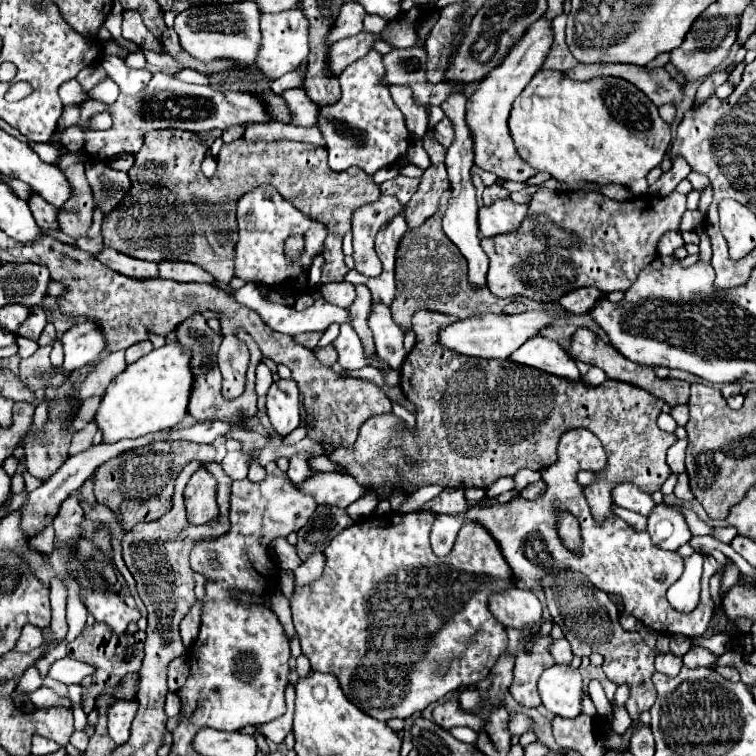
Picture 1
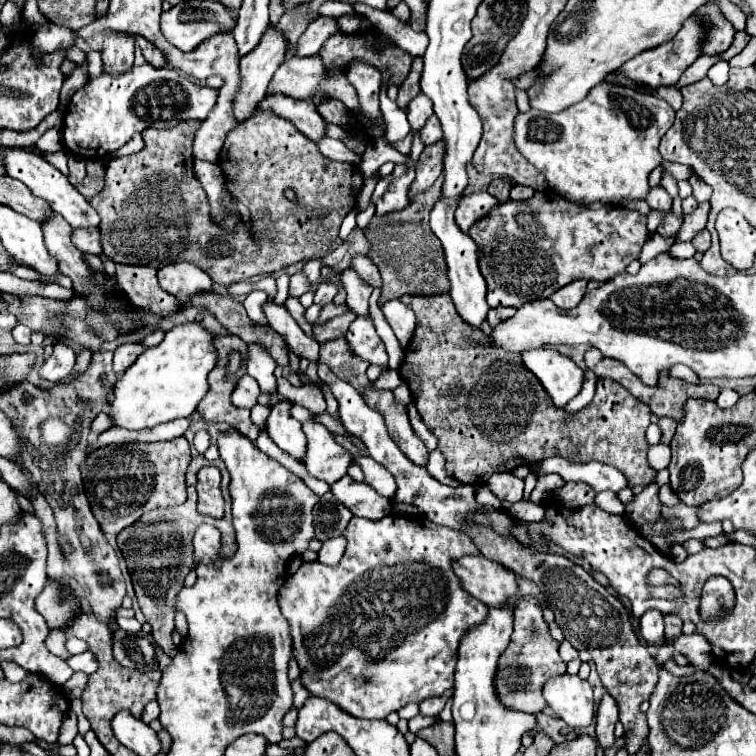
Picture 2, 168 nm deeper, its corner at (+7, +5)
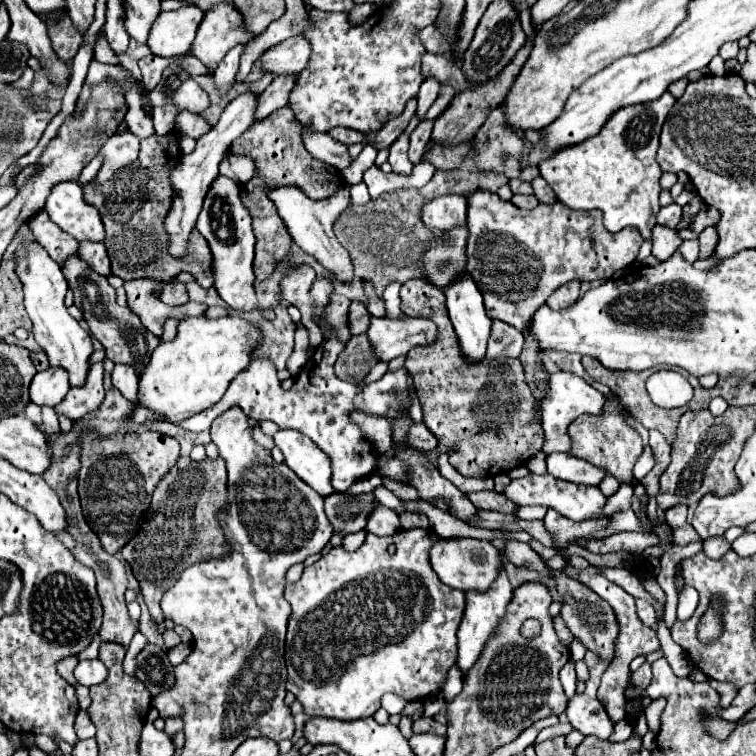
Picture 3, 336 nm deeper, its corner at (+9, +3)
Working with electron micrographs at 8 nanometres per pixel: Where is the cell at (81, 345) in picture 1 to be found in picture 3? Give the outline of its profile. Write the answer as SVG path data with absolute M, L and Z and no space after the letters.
M48 368L46 372L38 372L34 376L30 384L30 400L38 406L54 408L68 390L68 374L64 374L64 370Z

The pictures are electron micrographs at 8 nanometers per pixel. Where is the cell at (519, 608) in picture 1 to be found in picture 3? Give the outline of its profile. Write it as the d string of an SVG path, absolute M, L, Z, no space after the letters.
M438 538L430 548L430 564L436 570L440 582L458 590L488 590L488 586L496 580L498 568L502 564L500 552L488 540L476 538Z

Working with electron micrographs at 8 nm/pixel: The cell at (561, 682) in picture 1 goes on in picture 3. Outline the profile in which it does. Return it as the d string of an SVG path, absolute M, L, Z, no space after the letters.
M574 694L574 698L568 702L566 714L570 724L584 736L608 740L608 736L614 732L614 722L606 714L604 706L586 694Z

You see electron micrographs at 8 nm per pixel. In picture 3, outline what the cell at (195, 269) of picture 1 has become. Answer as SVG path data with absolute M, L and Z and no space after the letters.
M168 282L160 300L168 306L182 306L188 302L188 292L186 292L186 286L180 284L180 282Z

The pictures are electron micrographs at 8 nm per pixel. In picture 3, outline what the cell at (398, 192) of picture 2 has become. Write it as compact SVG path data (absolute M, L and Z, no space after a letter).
M400 134L398 140L390 146L390 158L388 162L392 164L392 172L396 174L410 174L412 164L408 162L408 134Z

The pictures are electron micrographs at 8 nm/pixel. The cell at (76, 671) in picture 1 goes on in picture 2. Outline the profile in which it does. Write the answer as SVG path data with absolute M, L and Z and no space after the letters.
M82 652L82 654L70 656L70 658L66 660L66 664L68 664L72 670L84 672L84 674L92 674L92 672L98 668L98 662L96 662L96 658L94 658L92 652Z

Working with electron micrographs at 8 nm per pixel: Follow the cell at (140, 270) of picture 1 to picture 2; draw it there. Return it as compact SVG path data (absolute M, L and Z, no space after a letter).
M116 264L116 280L138 308L152 308L152 312L162 312L162 316L178 312L178 300L160 288L156 268Z

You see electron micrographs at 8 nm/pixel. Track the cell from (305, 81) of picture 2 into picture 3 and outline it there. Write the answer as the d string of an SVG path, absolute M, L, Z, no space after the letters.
M274 78L270 82L270 86L258 96L258 104L256 104L256 112L254 112L254 120L264 120L268 118L274 110L288 106L288 94L292 90L292 82L296 78Z

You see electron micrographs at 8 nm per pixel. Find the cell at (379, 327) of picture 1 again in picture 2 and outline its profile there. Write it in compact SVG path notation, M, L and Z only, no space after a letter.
M352 268L342 270L342 284L346 288L346 304L356 316L368 316L368 298L372 294L372 286L366 284Z

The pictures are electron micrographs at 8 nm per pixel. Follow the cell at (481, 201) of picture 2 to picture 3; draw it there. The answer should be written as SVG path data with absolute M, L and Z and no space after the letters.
M446 194L430 200L420 218L426 228L430 230L450 230L452 226L464 226L466 224L466 198L458 194Z

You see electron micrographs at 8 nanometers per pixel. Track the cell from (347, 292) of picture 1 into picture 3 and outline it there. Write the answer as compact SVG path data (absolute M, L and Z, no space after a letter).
M298 264L288 268L286 276L280 280L280 292L282 300L290 306L296 306L302 312L301 323L309 331L309 346L317 348L323 341L323 335L312 320L312 302L308 298L308 290L316 278L316 272L306 266Z

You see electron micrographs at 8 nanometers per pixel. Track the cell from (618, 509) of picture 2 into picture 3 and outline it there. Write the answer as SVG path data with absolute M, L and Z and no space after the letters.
M606 474L606 478L600 482L600 490L604 496L612 496L618 490L618 486L620 486L620 482L612 474Z

